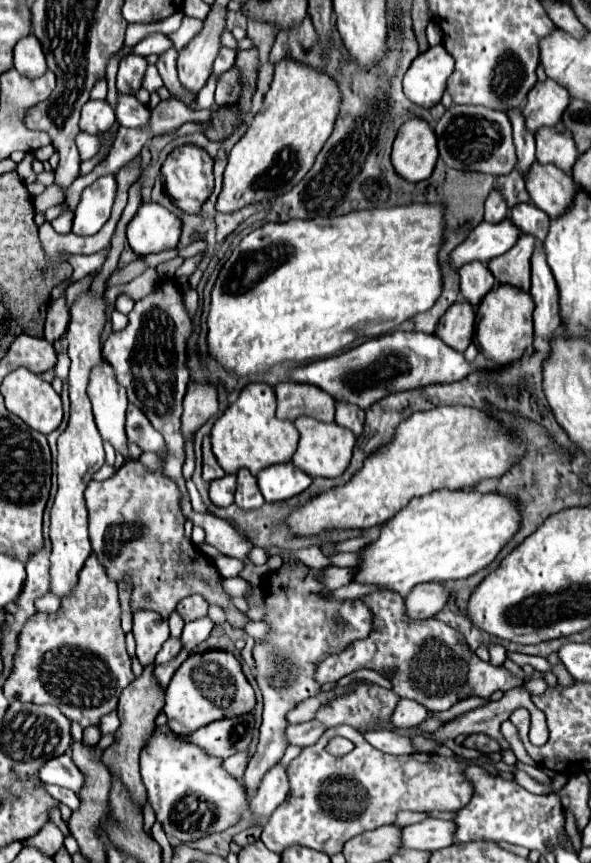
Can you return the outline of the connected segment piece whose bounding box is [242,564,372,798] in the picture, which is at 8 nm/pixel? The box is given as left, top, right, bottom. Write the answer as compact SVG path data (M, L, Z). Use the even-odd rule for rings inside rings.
M298 566L296 570L284 570L280 568L276 574L270 574L264 582L264 588L266 588L266 602L268 606L274 606L272 610L272 634L268 636L268 644L258 644L254 646L254 660L256 660L256 670L258 670L258 686L262 690L262 696L264 696L264 722L260 726L260 742L258 742L258 748L256 748L256 754L250 758L248 762L248 768L246 768L246 774L244 774L244 790L246 790L246 796L252 798L260 786L260 778L262 774L266 774L266 770L270 770L282 756L284 756L284 750L286 750L286 712L292 710L298 702L314 696L318 690L320 690L320 684L314 682L312 674L314 674L314 666L318 662L322 662L328 652L336 652L336 650L342 650L344 646L352 644L354 640L358 638L366 638L370 634L370 628L372 628L372 612L360 602L360 600L344 600L344 602L334 602L328 598L328 592L324 590L324 586L318 582L318 570L312 570L308 566ZM340 616L344 618L344 626L338 626L334 624L334 618Z

